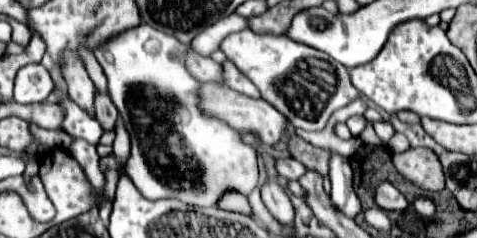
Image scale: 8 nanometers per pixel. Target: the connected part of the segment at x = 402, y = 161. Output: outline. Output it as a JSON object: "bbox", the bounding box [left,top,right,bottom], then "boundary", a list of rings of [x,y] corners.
{"bbox":[392,148,444,192],"boundary":[[[410,148],[408,154],[392,156],[392,164],[400,176],[424,192],[440,192],[444,188],[444,174],[436,154],[428,148]]]}

